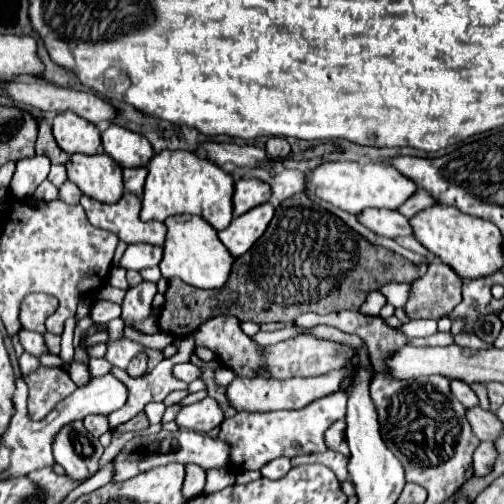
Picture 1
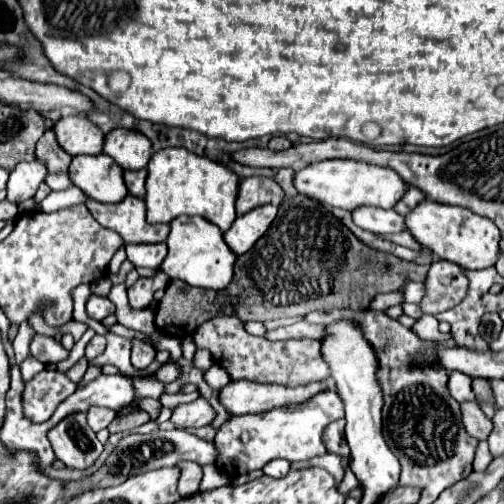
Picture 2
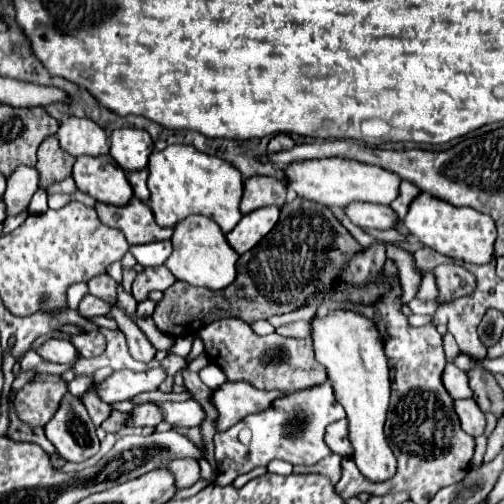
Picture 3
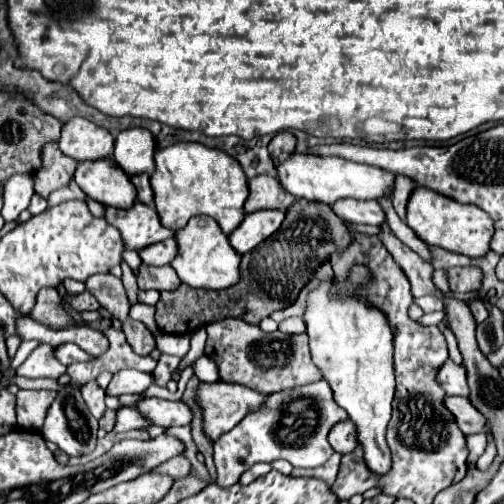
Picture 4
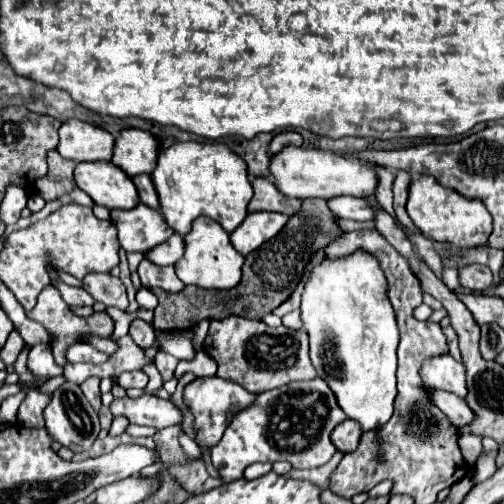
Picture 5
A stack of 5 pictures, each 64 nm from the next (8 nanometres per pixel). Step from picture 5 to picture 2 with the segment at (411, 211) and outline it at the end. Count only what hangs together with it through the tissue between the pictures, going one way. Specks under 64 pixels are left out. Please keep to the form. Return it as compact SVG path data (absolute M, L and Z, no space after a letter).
M424 198L408 216L406 216L406 228L410 234L420 242L422 246L430 248L434 254L438 254L442 260L450 260L462 268L480 270L494 266L498 260L498 242L500 232L496 224L484 216L474 214L468 208L460 206L446 206L434 200Z

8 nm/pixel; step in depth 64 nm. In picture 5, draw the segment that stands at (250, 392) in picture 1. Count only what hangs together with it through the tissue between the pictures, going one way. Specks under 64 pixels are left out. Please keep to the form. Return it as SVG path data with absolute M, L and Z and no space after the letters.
M210 376L210 378L196 378L190 384L184 386L184 404L188 406L188 410L194 416L194 440L200 446L200 450L210 450L214 448L226 426L230 424L230 418L234 412L240 412L240 408L246 408L248 404L252 404L254 394L246 392L244 388L240 388L236 382L224 380L220 376Z

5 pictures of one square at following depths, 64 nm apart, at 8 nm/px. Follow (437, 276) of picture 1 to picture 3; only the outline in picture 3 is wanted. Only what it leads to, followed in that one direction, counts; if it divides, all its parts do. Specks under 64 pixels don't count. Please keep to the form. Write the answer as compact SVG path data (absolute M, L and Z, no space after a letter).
M456 264L436 266L434 276L436 276L438 288L440 288L440 296L438 296L440 304L468 296L476 288L476 276Z

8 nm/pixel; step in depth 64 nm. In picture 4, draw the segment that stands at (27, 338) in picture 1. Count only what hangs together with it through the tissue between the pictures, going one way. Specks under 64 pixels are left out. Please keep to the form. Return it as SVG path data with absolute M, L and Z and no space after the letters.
M62 344L62 346L58 346L58 348L54 350L54 356L56 356L64 366L68 366L68 364L72 364L72 362L90 362L90 360L96 360L96 356L84 352L84 350L82 350L80 346L76 346L76 344Z

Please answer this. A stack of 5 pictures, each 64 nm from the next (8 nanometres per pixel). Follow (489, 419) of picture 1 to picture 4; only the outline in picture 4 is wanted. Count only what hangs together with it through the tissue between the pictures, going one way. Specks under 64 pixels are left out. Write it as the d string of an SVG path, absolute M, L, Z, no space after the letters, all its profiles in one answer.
M444 396L444 406L454 414L458 428L464 434L476 434L484 426L484 416L470 404L468 398L460 396Z

